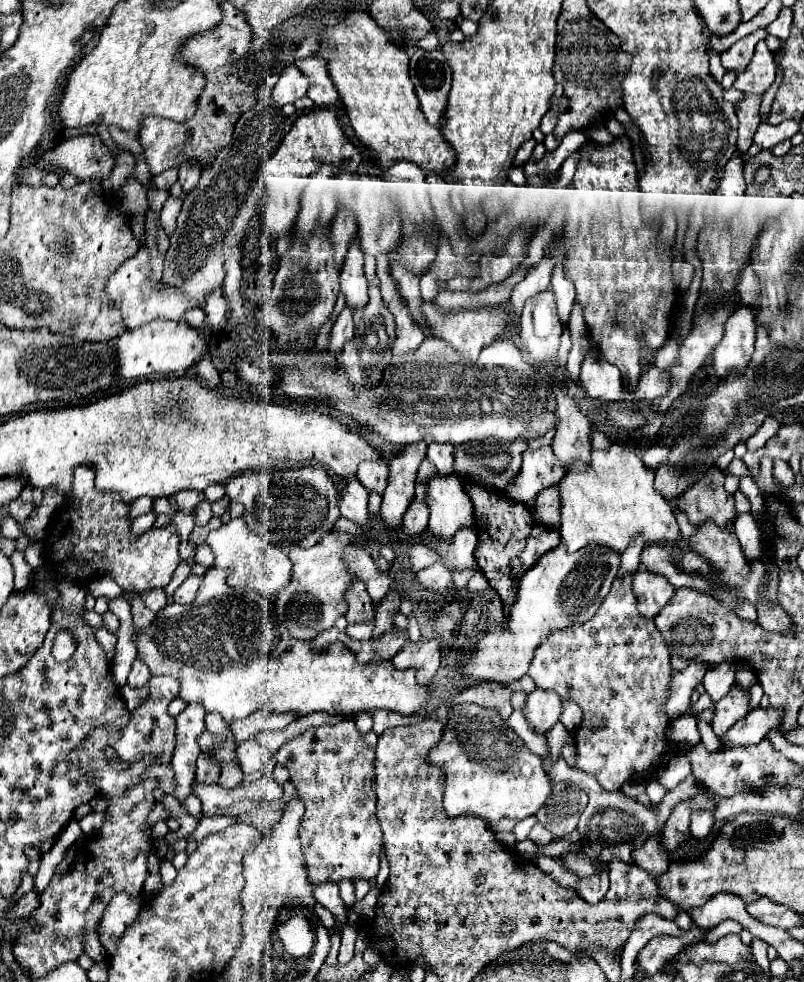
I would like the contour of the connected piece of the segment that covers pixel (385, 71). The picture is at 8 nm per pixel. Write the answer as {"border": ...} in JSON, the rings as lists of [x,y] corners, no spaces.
{"border":[[[352,12],[338,26],[326,28],[322,48],[316,54],[328,60],[328,72],[346,106],[350,126],[358,140],[370,150],[374,166],[388,170],[396,162],[408,160],[422,170],[444,174],[456,164],[452,146],[448,146],[438,128],[428,124],[420,110],[408,74],[410,58],[406,50],[394,46],[366,12]]]}

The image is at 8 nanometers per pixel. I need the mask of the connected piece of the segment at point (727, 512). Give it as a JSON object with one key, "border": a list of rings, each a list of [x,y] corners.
{"border":[[[716,466],[708,468],[696,484],[674,498],[674,504],[694,526],[702,524],[706,518],[712,518],[718,526],[726,526],[728,520],[736,518],[734,500],[724,490],[724,472]]]}

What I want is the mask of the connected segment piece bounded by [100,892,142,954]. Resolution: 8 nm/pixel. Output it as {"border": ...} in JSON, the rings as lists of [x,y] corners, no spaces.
{"border":[[[116,894],[104,912],[104,920],[100,922],[100,942],[108,954],[114,954],[124,930],[138,918],[142,910],[140,898],[132,898],[128,894]]]}

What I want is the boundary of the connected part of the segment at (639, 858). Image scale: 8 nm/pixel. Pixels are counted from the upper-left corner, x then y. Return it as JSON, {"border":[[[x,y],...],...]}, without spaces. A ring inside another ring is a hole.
{"border":[[[652,834],[640,848],[632,852],[632,864],[644,868],[650,876],[658,878],[668,870],[668,854],[658,848],[660,834]]]}

